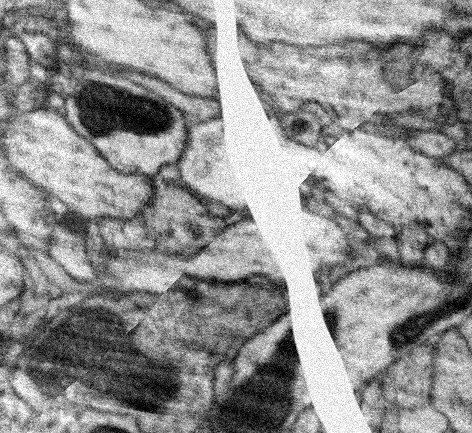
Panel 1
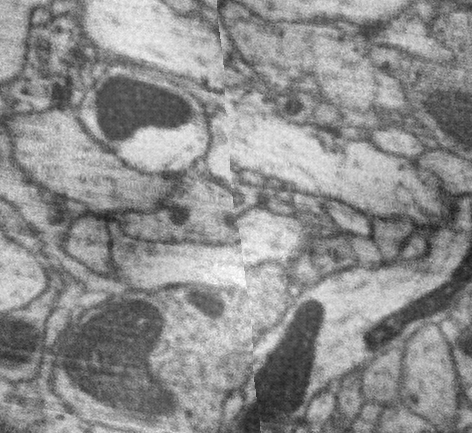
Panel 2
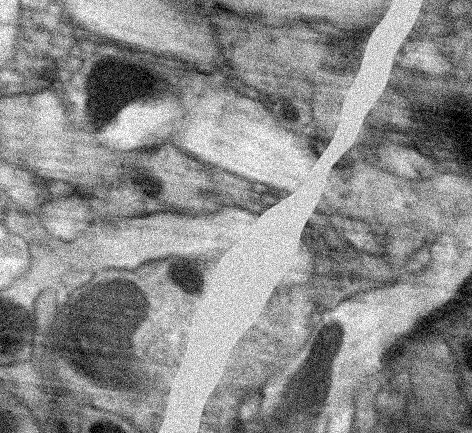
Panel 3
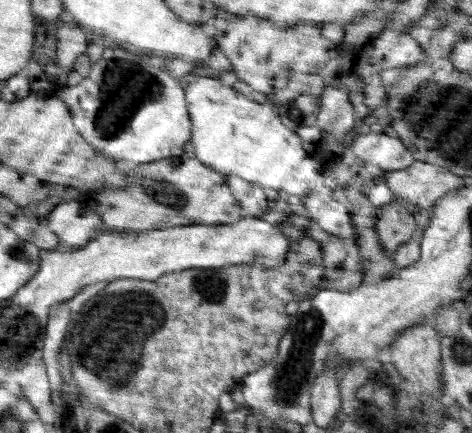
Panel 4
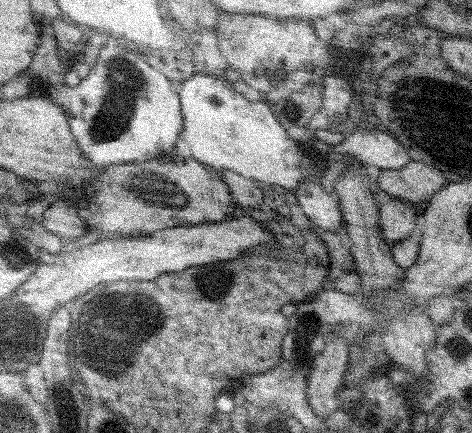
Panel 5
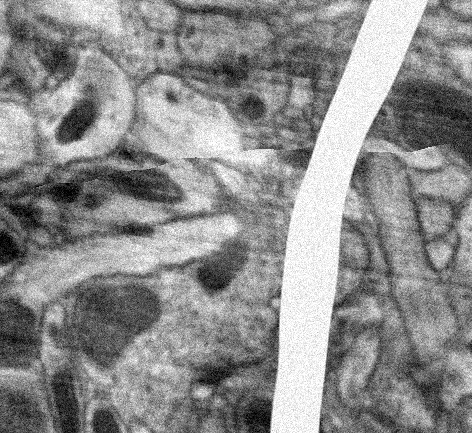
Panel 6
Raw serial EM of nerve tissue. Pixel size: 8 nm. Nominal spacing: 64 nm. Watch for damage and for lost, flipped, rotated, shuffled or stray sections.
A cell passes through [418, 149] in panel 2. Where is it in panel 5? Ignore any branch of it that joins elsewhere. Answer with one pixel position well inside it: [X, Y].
[380, 150]

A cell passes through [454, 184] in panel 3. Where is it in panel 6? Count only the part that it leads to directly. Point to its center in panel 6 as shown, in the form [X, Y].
[449, 182]

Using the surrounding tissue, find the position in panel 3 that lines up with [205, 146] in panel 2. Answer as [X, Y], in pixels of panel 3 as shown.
[186, 124]

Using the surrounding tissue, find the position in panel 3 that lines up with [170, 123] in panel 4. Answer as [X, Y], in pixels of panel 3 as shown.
[153, 113]

